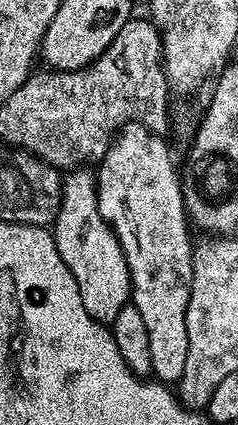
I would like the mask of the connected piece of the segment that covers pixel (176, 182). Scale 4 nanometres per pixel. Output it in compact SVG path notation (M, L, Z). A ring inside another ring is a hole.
M129 123L119 130L97 169L97 207L103 218L111 224L129 263L129 297L136 309L141 311L148 327L152 351L151 372L164 383L178 383L183 378L185 363L189 359L187 308L191 299L191 284L195 278L195 259L193 240L187 230L189 218L183 203L181 173L178 168L175 170L171 149L163 140L160 134L138 123Z

